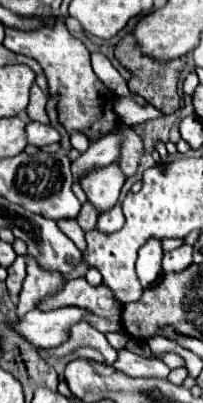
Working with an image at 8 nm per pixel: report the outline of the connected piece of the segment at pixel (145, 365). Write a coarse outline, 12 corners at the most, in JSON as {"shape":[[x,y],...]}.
{"shape":[[121,349],[113,367],[129,377],[167,379],[161,359]]}

